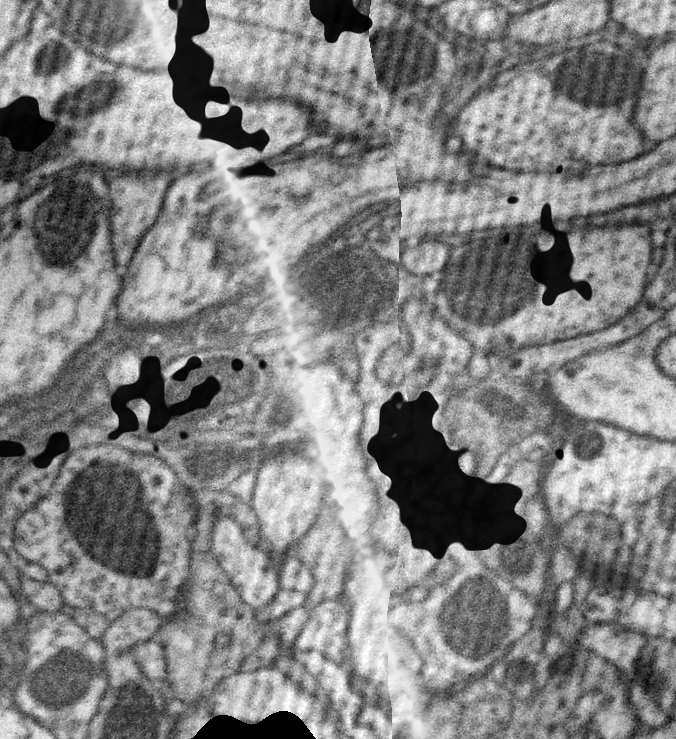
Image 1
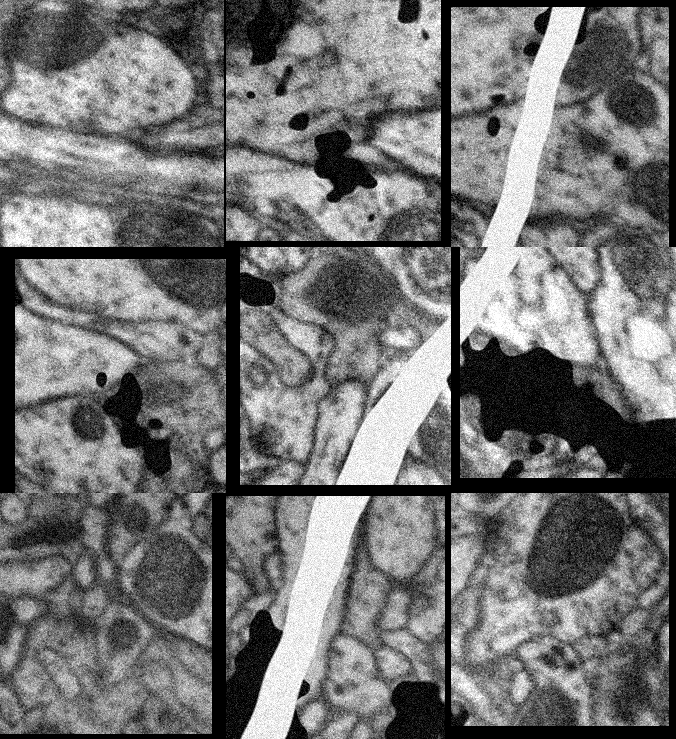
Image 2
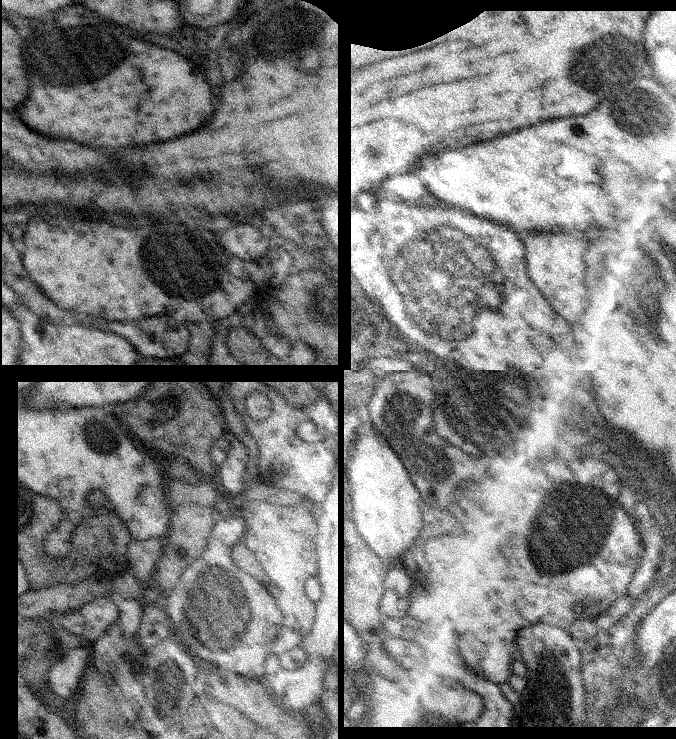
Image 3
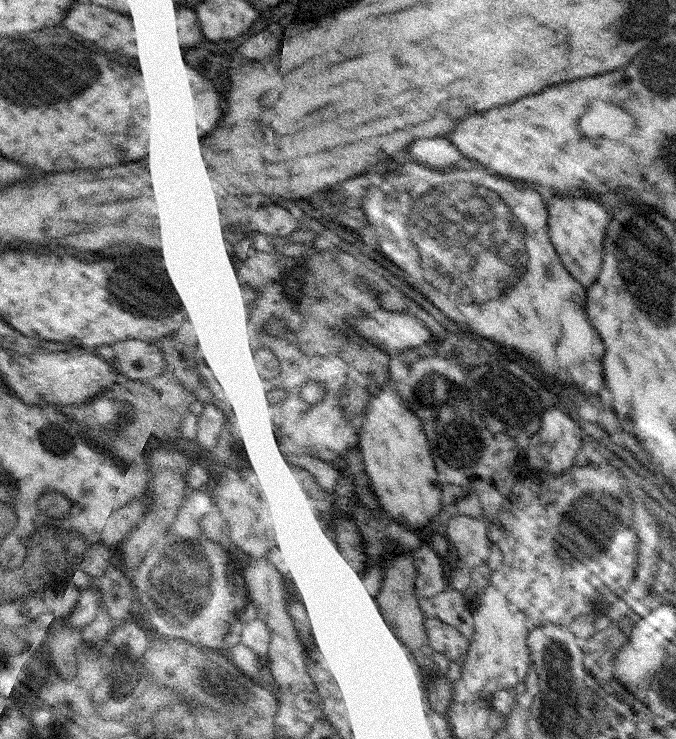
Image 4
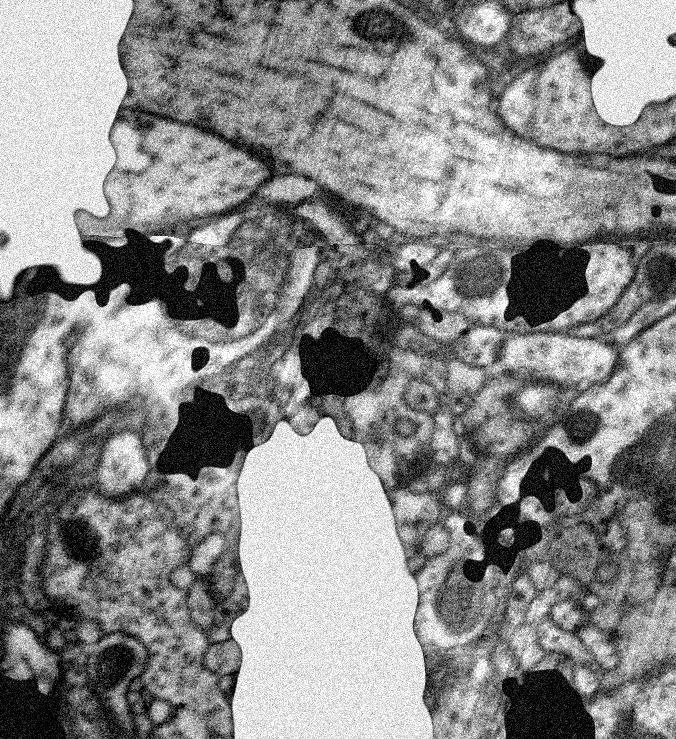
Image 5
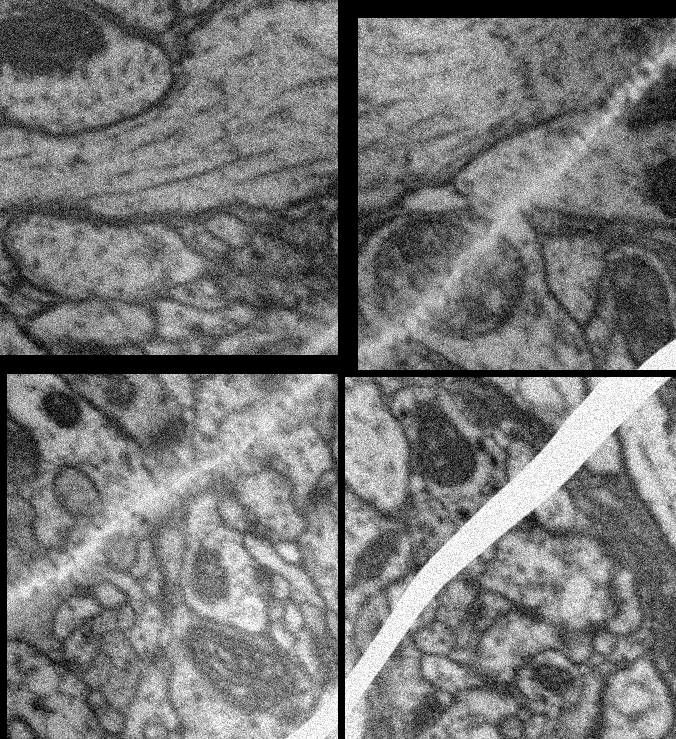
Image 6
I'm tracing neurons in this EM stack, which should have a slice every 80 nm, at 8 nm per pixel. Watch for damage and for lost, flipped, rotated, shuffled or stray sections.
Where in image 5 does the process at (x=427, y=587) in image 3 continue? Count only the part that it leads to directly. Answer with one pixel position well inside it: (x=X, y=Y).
(x=205, y=554)

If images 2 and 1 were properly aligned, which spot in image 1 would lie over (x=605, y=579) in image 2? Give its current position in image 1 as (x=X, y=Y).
(x=80, y=556)

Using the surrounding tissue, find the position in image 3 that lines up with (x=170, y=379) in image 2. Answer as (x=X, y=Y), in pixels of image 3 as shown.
(x=178, y=390)

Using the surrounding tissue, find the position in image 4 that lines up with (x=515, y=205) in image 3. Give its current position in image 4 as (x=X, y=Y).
(x=537, y=163)

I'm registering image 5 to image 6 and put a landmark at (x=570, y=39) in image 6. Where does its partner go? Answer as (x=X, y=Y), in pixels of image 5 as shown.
(x=133, y=36)

